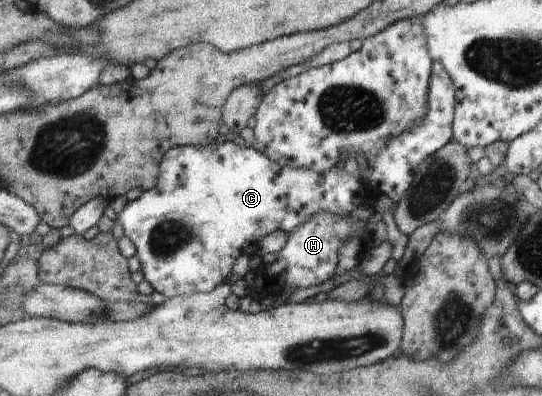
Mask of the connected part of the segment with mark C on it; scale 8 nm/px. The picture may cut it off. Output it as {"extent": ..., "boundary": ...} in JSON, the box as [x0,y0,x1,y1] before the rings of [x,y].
{"extent":[114,61,456,298],"boundary":[[[441,61],[432,62],[428,87],[430,93],[427,97],[427,111],[420,125],[388,140],[374,154],[374,159],[367,163],[366,168],[359,167],[352,175],[345,170],[338,173],[335,168],[317,174],[311,169],[278,165],[264,152],[236,145],[230,140],[222,144],[212,142],[205,146],[170,149],[164,155],[162,165],[159,165],[162,171],[155,187],[143,191],[139,198],[128,202],[114,220],[122,223],[124,236],[134,243],[144,279],[154,291],[168,298],[209,292],[226,282],[234,261],[242,255],[242,245],[252,247],[260,244],[272,232],[280,230],[291,234],[323,212],[333,213],[334,217],[350,216],[355,207],[362,205],[367,198],[371,201],[377,194],[386,195],[394,205],[397,204],[412,185],[420,163],[454,139],[456,85]]]}

